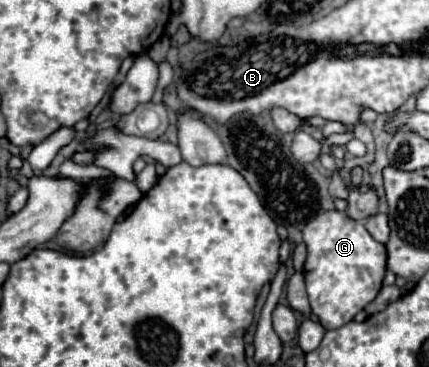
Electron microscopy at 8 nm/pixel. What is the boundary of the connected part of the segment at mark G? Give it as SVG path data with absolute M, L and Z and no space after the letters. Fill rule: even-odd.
M338 210L312 218L304 226L304 242L308 246L304 276L310 308L326 330L344 326L376 298L386 272L386 246L376 242L364 224Z

